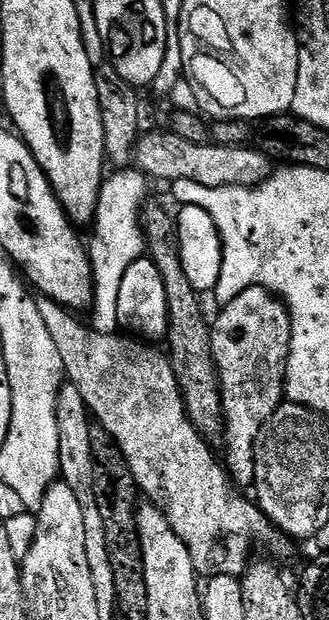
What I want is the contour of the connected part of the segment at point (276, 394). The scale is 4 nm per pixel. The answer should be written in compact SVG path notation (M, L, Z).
M252 287L238 295L234 300L227 302L224 309L217 315L212 325L212 354L216 360L216 372L220 374L220 398L224 404L224 443L222 452L228 456L226 468L229 477L237 486L255 486L256 468L254 467L254 447L258 439L258 431L278 411L278 407L285 404L286 394L284 380L286 367L290 355L292 342L292 320L284 302L262 287Z

